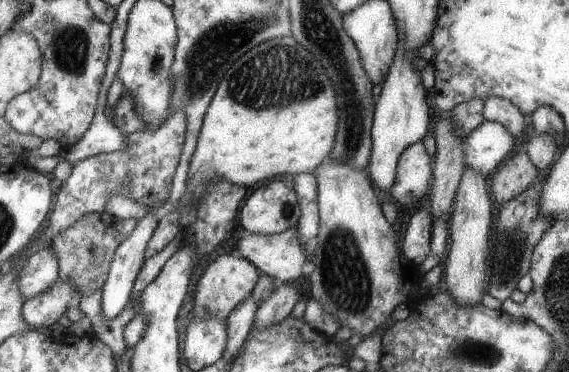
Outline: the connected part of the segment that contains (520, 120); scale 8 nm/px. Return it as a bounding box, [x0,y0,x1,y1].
[483,97,529,139]

